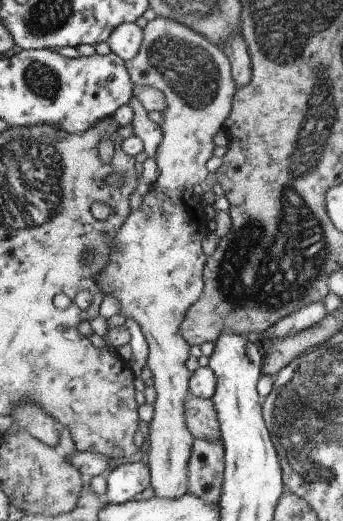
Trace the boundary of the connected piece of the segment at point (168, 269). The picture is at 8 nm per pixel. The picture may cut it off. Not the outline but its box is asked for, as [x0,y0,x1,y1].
[94,17,236,500]

